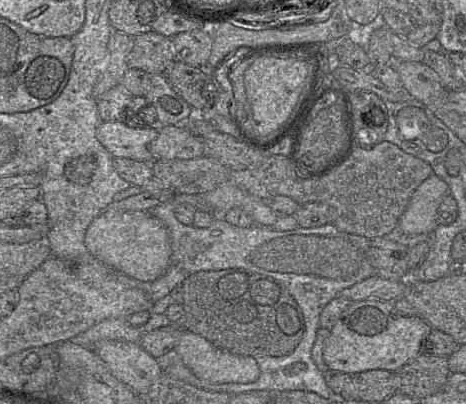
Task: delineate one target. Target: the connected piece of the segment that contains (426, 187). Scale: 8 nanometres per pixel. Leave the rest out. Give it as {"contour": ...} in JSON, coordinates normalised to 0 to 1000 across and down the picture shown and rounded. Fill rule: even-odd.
{"contour":[[[927,428],[888,473],[854,562],[878,582],[925,579],[940,557],[940,512],[959,480],[961,455]]]}

